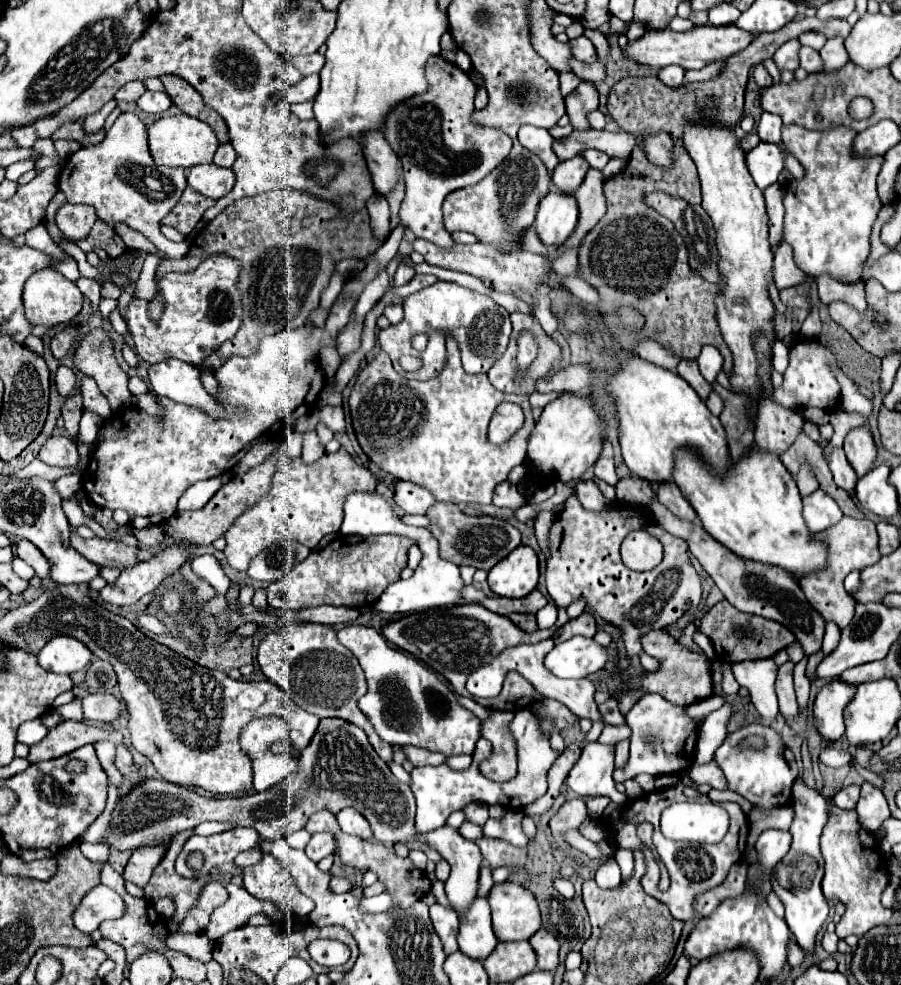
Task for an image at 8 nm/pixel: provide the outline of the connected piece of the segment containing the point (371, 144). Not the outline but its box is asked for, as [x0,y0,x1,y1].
[364,133,402,195]

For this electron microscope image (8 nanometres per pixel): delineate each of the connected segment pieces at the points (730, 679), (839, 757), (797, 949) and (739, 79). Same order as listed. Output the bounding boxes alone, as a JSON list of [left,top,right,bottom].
[[722,665,740,695],[820,743,852,767],[788,939,804,967],[608,17,852,135]]

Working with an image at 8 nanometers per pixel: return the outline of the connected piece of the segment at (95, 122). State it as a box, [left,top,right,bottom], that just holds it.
[84,99,116,135]

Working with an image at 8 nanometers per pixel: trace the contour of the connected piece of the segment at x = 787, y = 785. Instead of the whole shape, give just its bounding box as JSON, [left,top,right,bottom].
[714,723,798,809]

